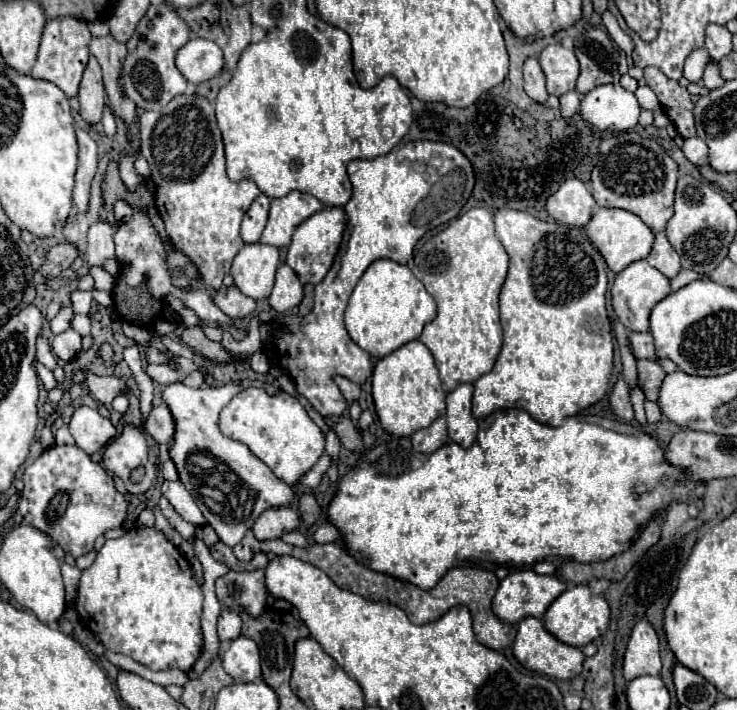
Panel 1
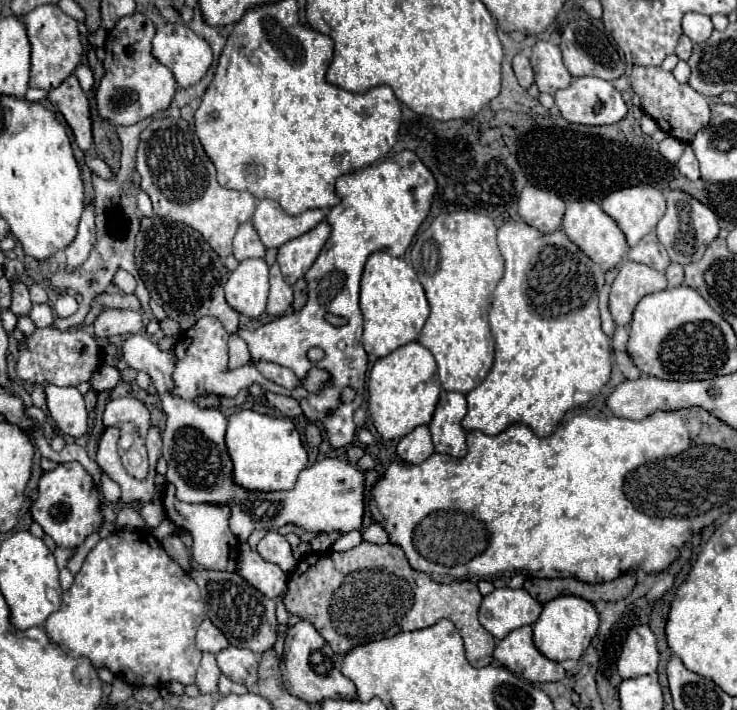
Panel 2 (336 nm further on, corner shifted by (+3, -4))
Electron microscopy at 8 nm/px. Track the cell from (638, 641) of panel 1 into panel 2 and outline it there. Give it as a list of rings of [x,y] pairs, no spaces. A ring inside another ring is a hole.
[[[637,625],[627,632],[617,661],[623,679],[655,675],[659,665],[657,639],[649,625]]]

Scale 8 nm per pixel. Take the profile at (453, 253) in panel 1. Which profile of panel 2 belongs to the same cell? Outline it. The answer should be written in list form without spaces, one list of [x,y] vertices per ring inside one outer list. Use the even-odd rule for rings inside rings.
[[[455,211],[439,215],[418,236],[411,246],[410,259],[399,257],[419,275],[431,305],[431,315],[417,341],[433,353],[443,389],[469,393],[487,377],[493,365],[495,343],[487,313],[495,285],[503,277],[503,257],[497,249],[497,227],[487,215]]]

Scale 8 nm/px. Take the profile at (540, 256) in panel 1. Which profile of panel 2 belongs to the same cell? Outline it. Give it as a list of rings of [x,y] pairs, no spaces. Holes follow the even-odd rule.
[[[513,221],[513,223],[505,223],[503,227],[499,227],[497,231],[497,241],[499,241],[499,251],[505,259],[505,275],[503,279],[499,281],[499,285],[495,287],[493,291],[493,303],[491,303],[491,309],[489,309],[489,323],[491,323],[491,333],[493,333],[493,339],[495,339],[495,363],[487,375],[487,379],[477,385],[473,391],[467,393],[467,415],[463,419],[463,427],[467,431],[473,431],[473,429],[479,429],[487,435],[497,435],[499,431],[503,431],[507,425],[511,423],[523,423],[527,427],[531,427],[531,431],[535,431],[535,435],[539,437],[549,437],[559,421],[563,419],[563,415],[573,409],[573,407],[579,407],[591,399],[595,399],[603,385],[609,381],[609,375],[611,375],[611,341],[609,337],[601,331],[601,321],[599,321],[599,309],[597,309],[597,295],[599,295],[599,289],[603,287],[603,269],[593,263],[567,235],[565,231],[555,231],[555,233],[541,233],[541,231],[535,231],[531,225],[523,223],[523,221]]]

